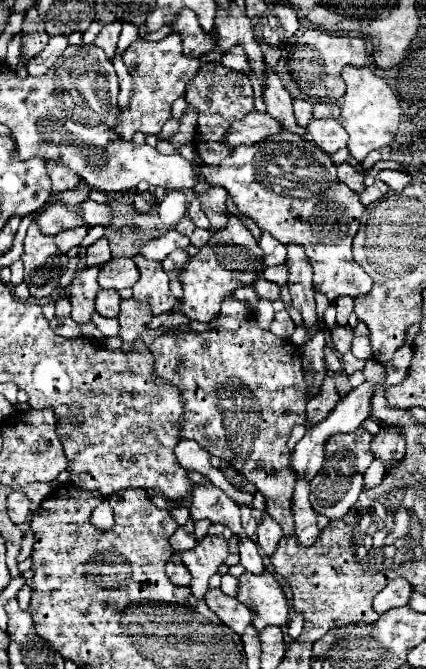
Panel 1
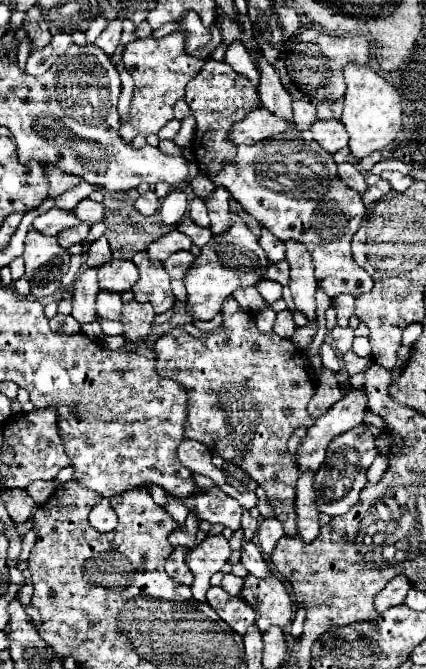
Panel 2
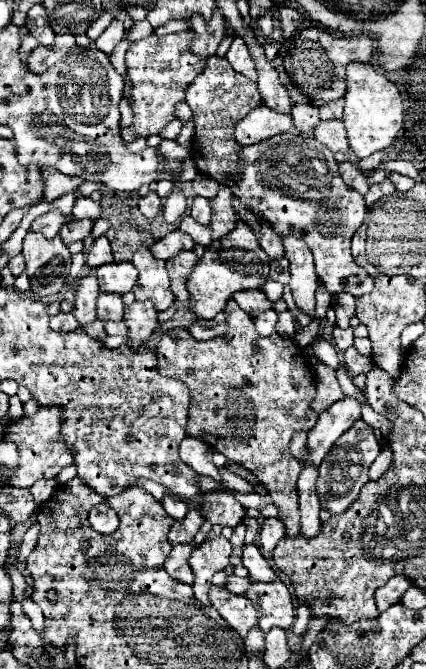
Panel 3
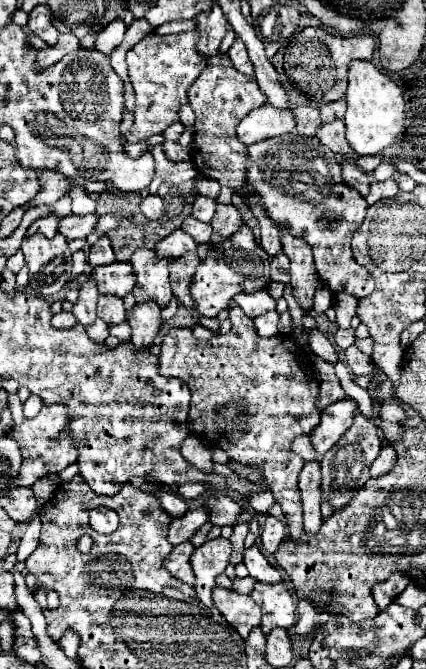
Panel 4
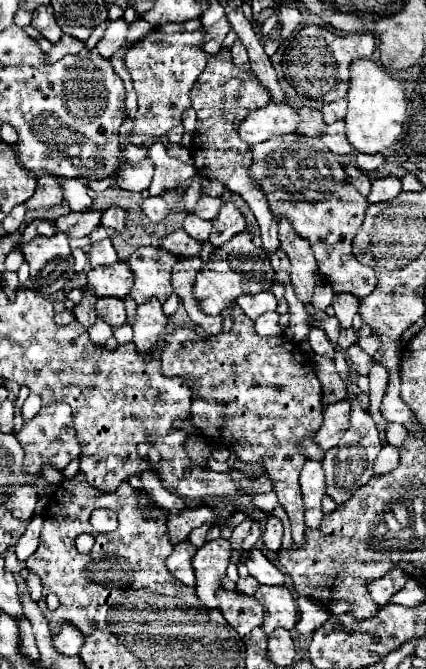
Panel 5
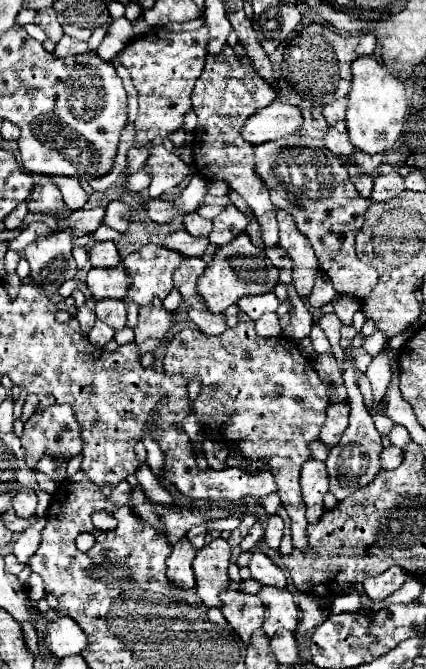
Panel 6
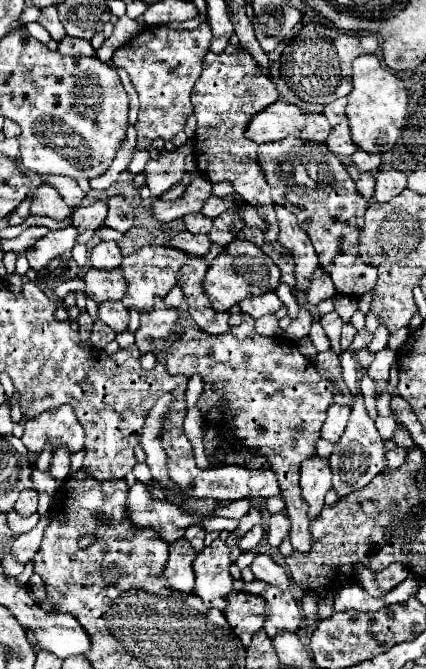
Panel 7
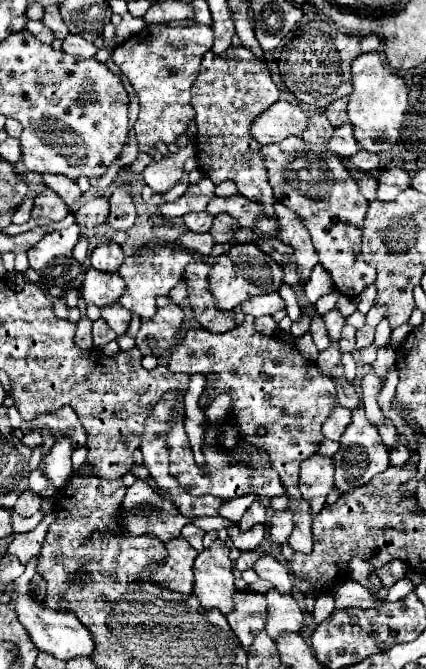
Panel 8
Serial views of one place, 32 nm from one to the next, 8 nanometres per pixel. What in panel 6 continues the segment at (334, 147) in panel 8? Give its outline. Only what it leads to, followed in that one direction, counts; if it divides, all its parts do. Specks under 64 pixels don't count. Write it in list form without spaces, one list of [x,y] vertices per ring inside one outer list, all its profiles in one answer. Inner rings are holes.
[[[338,122],[334,126],[330,126],[326,138],[324,138],[324,146],[328,146],[330,152],[334,152],[336,156],[350,156],[356,152],[356,148],[352,148],[352,142],[348,140],[348,132],[346,132],[346,122]]]

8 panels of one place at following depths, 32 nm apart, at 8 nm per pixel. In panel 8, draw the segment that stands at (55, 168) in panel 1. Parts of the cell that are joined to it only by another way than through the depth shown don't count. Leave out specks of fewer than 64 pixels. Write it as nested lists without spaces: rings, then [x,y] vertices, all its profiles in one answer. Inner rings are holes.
[[[42,190],[36,198],[34,198],[34,210],[32,210],[32,218],[40,220],[52,220],[52,222],[60,222],[68,216],[68,206],[64,204],[64,200],[60,196],[56,196],[52,190]]]

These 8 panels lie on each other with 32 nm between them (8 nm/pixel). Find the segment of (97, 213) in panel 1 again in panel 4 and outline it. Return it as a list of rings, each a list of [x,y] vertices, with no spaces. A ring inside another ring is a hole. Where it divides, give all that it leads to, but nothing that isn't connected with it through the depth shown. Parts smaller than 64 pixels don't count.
[[[72,182],[66,196],[70,196],[70,200],[72,200],[74,214],[94,214],[96,212],[96,202],[86,194],[86,190],[80,182]]]

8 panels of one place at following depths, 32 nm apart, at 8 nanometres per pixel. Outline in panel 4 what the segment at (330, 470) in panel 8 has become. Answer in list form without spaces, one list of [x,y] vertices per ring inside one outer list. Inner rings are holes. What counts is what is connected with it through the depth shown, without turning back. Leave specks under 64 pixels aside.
[[[306,462],[300,472],[300,496],[304,504],[304,530],[306,532],[318,532],[322,524],[320,514],[320,500],[322,500],[322,472],[318,462]]]

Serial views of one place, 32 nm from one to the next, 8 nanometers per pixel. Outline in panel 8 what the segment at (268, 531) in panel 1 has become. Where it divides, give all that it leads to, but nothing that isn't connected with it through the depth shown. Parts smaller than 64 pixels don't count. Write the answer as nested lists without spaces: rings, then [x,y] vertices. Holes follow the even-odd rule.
[[[284,508],[284,510],[278,510],[278,512],[272,514],[272,518],[270,518],[270,538],[276,544],[284,544],[288,540],[288,536],[292,534],[292,528],[294,528],[294,516],[292,516],[290,508]]]

